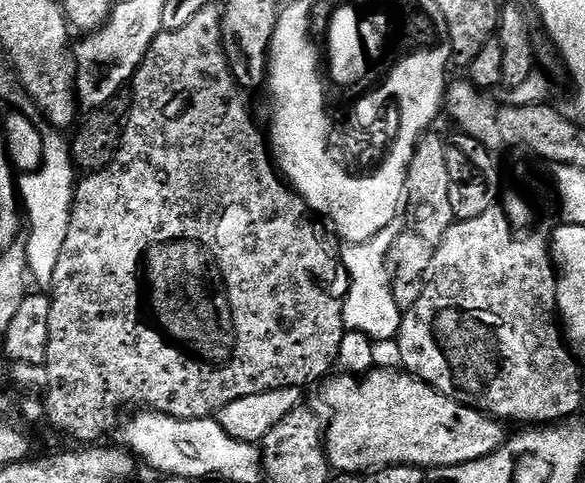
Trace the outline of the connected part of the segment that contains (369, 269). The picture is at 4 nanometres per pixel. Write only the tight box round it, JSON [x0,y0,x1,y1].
[339,217,405,341]

